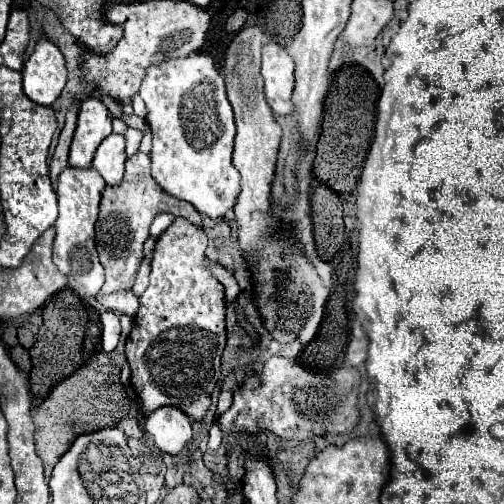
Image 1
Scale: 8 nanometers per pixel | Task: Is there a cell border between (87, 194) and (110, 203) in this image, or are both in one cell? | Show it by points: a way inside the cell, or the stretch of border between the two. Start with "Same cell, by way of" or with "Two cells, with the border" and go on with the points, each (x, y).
Two cells, with the border (103, 283), (104, 267), (101, 263), (96, 248), (95, 225), (98, 219), (98, 208), (100, 205), (102, 192), (105, 190), (106, 186)

